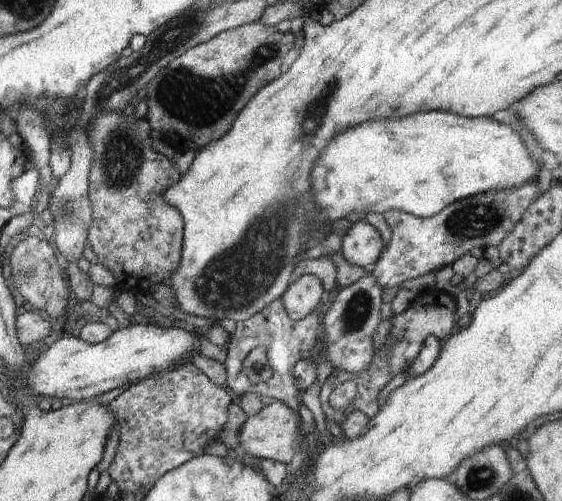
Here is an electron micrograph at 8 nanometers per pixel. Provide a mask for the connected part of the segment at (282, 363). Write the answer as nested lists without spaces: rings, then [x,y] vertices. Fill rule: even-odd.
[[[275,299],[273,303],[266,305],[265,309],[255,313],[247,321],[236,323],[236,330],[230,335],[230,342],[227,346],[227,361],[224,363],[228,390],[235,398],[245,395],[245,393],[257,393],[267,402],[270,400],[281,401],[291,411],[298,413],[302,392],[295,385],[293,368],[301,359],[312,360],[321,337],[322,321],[319,320],[316,312],[310,313],[303,320],[293,321],[287,315],[281,299]],[[259,345],[263,345],[266,349],[273,375],[268,382],[253,385],[243,371],[243,363],[245,363],[247,355],[253,349],[257,349]]]

